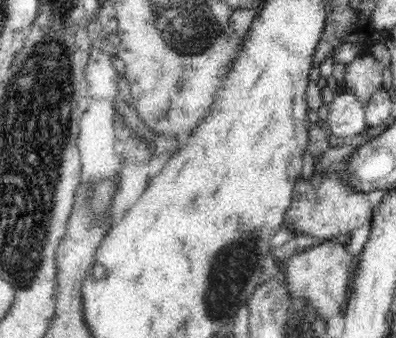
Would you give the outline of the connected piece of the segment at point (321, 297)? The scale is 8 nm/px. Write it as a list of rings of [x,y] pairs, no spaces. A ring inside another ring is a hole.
[[[324,241],[322,245],[306,248],[302,252],[295,252],[286,259],[286,284],[290,288],[291,299],[302,299],[307,305],[316,309],[316,313],[322,318],[329,320],[334,313],[340,311],[342,303],[346,301],[346,293],[349,293],[348,263],[350,263],[350,252],[344,249],[342,242]]]

